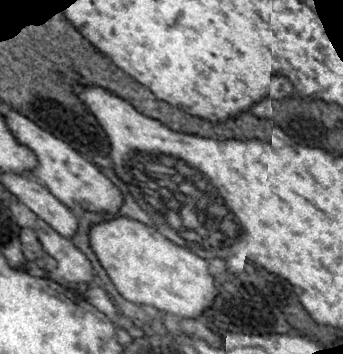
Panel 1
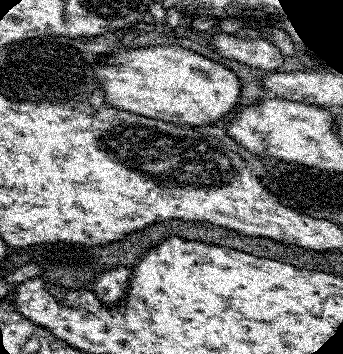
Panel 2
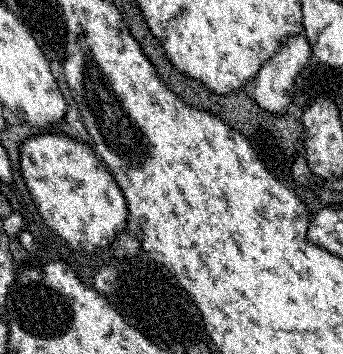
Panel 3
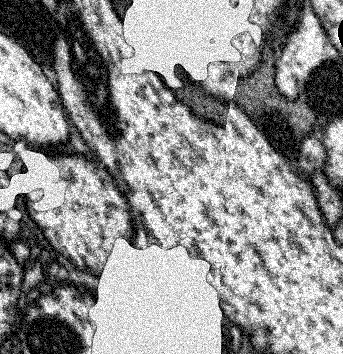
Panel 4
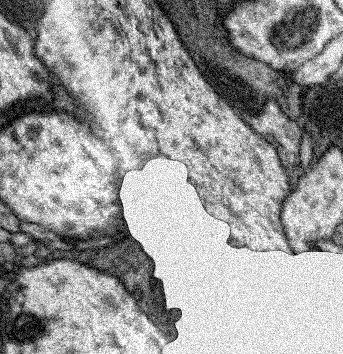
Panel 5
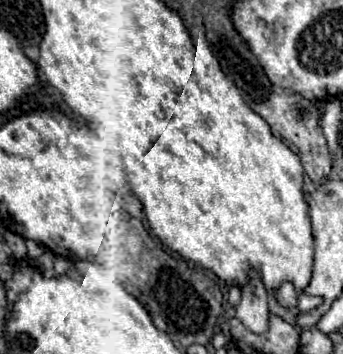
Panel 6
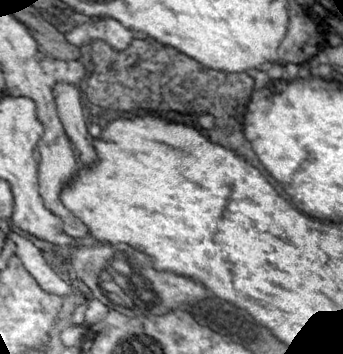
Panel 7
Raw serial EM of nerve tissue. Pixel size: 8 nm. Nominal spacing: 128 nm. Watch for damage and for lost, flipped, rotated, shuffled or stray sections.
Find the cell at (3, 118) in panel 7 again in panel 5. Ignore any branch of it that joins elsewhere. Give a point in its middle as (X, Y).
(318, 206)

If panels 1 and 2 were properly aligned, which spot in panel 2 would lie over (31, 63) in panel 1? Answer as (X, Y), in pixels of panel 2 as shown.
(342, 226)

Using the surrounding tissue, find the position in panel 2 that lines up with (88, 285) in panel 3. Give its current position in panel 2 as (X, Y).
(111, 39)

